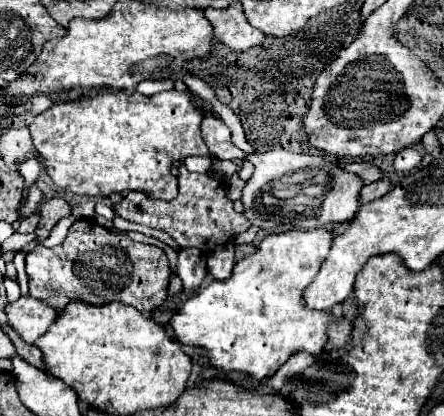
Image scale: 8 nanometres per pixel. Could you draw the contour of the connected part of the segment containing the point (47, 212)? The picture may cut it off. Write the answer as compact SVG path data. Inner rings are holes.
M49 198L39 206L39 216L41 216L41 222L35 230L35 236L37 236L37 240L45 240L45 238L49 238L53 226L61 218L71 216L71 204L63 198Z

